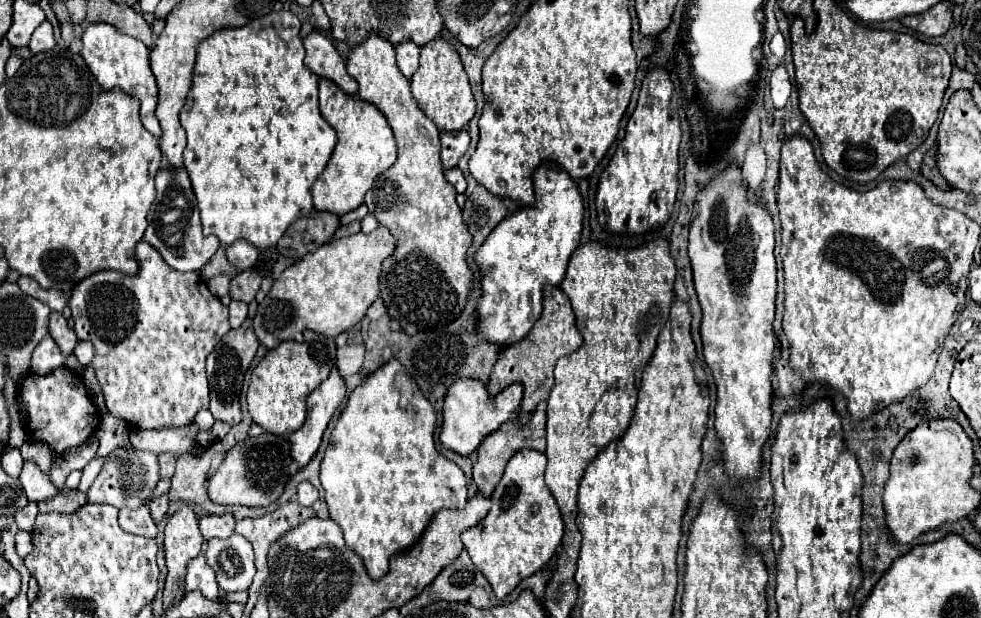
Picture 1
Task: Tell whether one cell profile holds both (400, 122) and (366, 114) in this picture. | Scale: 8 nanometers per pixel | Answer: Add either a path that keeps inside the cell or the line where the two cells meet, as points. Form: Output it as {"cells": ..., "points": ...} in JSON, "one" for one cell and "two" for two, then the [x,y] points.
{"cells":"two","points":[[357,96],[361,100],[376,106],[377,110],[380,110],[381,114],[387,119],[391,130],[393,130],[397,145],[397,159],[395,162]]}

